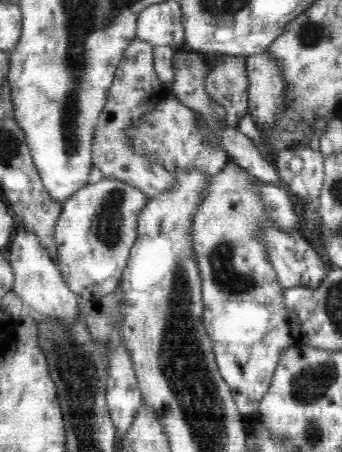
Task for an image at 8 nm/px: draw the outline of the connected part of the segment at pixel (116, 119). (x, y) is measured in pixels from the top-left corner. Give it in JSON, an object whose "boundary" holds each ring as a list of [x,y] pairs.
{"boundary":[[[135,37],[125,50],[115,70],[115,80],[106,96],[103,112],[100,113],[92,144],[92,164],[103,174],[102,178],[122,180],[139,189],[148,200],[171,191],[176,186],[175,175],[171,175],[152,158],[138,154],[128,140],[126,130],[138,123],[143,115],[150,113],[161,101],[171,98],[169,87],[163,84],[155,72],[154,47]]]}

